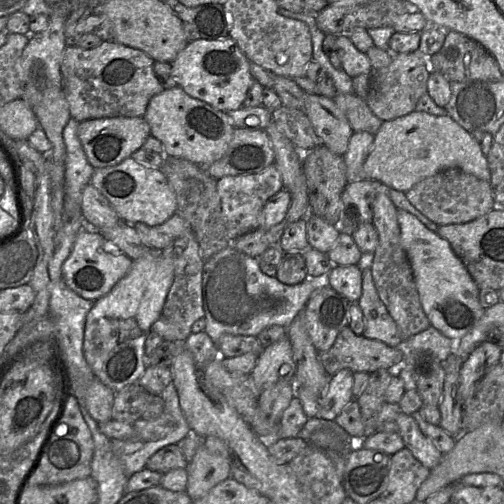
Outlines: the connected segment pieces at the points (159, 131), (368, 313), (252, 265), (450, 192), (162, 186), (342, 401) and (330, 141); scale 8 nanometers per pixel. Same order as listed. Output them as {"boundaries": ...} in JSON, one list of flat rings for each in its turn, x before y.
{"boundaries":[[[179,86,154,95,144,118,150,126,151,136,162,143,164,156,183,158,199,166,208,166,225,154,234,130,227,112,191,97]],[[366,267,362,271,363,289,358,305,364,318,363,336,382,342,390,347,401,347,400,331,378,296,371,268]],[[230,244,225,249,214,254,210,258,204,261,203,264,203,274,202,274,202,298,203,298,203,308,204,308,204,319,205,319,205,332,210,336,212,341,217,345,219,338,224,334,234,334,234,335,249,335,258,336,258,334,267,327,278,325,286,329,286,335,288,336,287,329,293,322,294,318,304,309,308,300,312,294,322,285,327,285,324,281,325,279,314,279,312,277,307,277,303,282,296,285,286,285,281,283,276,277,271,277,264,274,258,264,258,259,255,257,250,257,240,251,238,251,232,244]],[[448,168,427,177,405,193,408,201,439,226,462,224,487,214,495,207,490,182,476,178,459,168]],[[132,157,114,166,94,168,89,184,107,199,121,221,131,225,157,226,177,213,176,197,163,171,146,167]],[[342,369,328,377,324,396,319,399,319,411,316,419,334,421,344,407,353,399,353,373,349,369]],[[306,93,304,113,310,120,321,144,333,153,343,156,354,131,334,100]]]}

